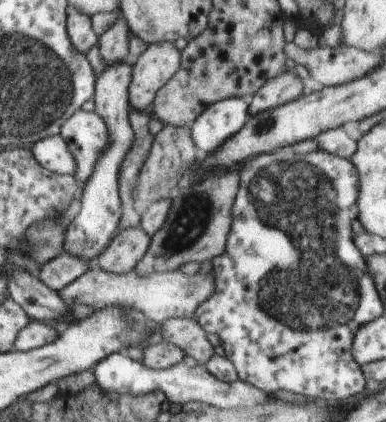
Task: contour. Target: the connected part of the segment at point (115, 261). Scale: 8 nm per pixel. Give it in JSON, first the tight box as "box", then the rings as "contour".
{"box":[98,227,152,274],"contour":[[[141,227],[124,229],[98,256],[99,266],[111,274],[125,274],[133,269],[149,251],[152,237]]]}

